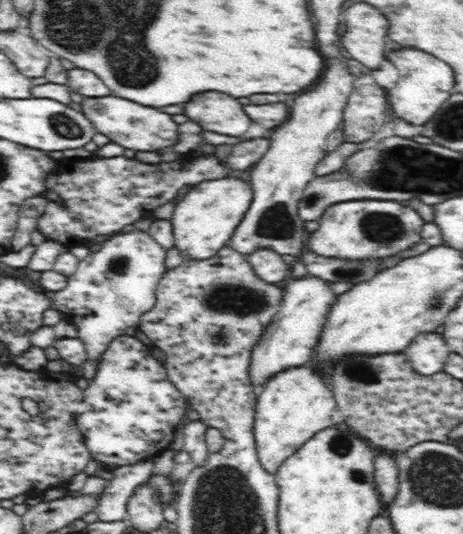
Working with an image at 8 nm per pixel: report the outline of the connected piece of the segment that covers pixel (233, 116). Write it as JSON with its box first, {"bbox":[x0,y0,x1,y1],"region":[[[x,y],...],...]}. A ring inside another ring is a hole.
{"bbox":[185,92,251,136],"region":[[[207,92],[207,96],[185,104],[185,116],[205,130],[225,136],[243,136],[251,126],[243,106],[235,98],[219,92]]]}

